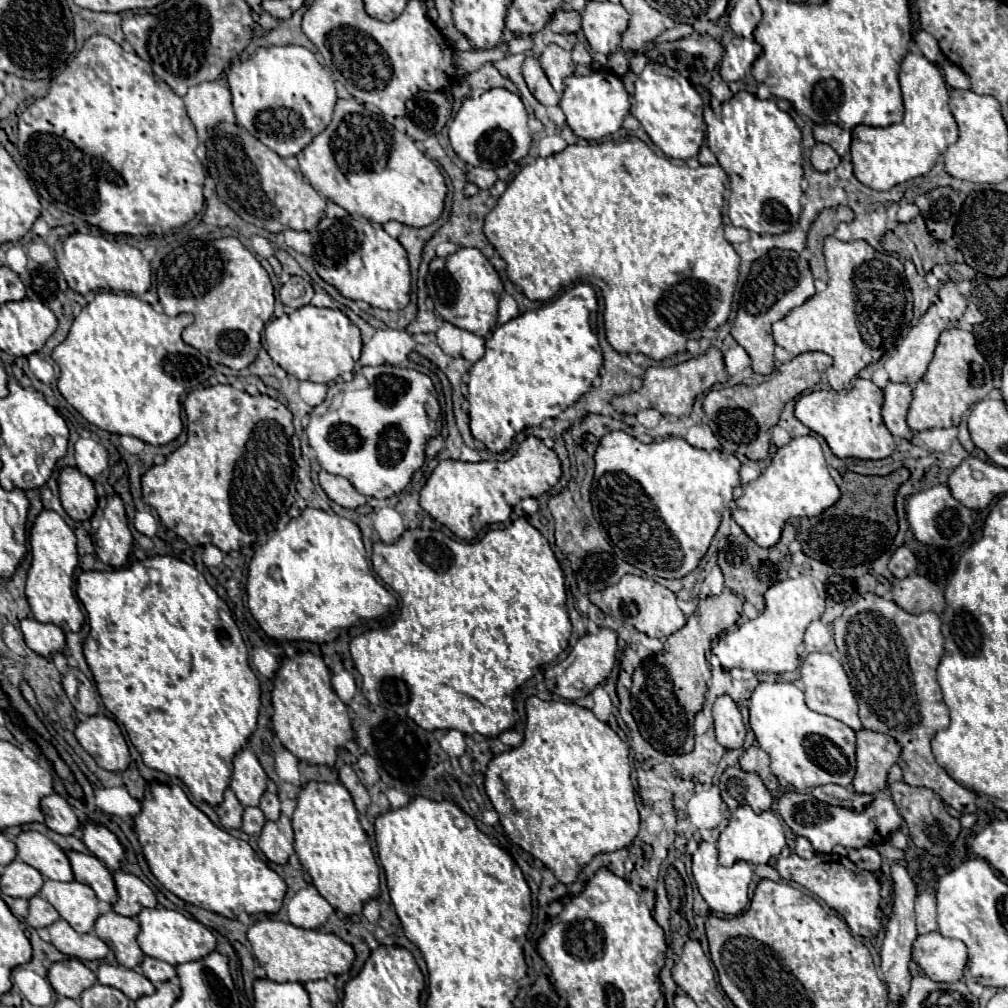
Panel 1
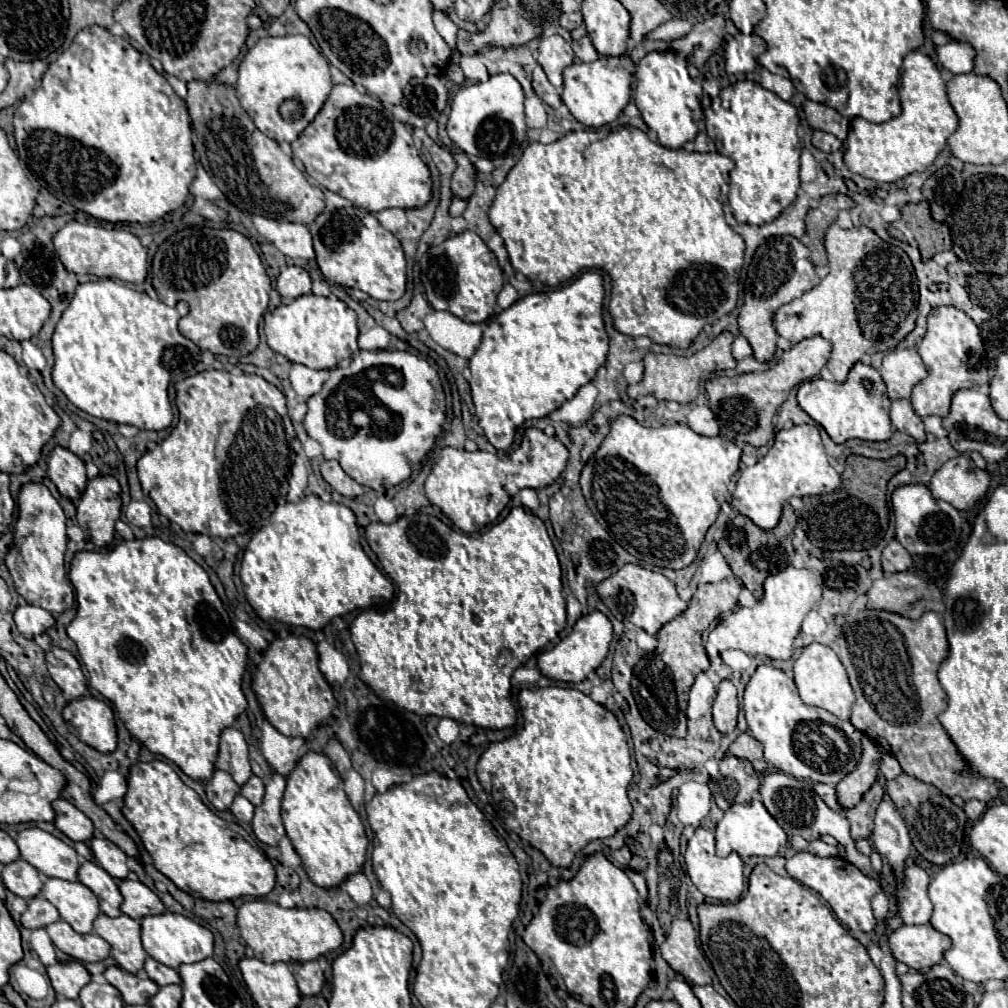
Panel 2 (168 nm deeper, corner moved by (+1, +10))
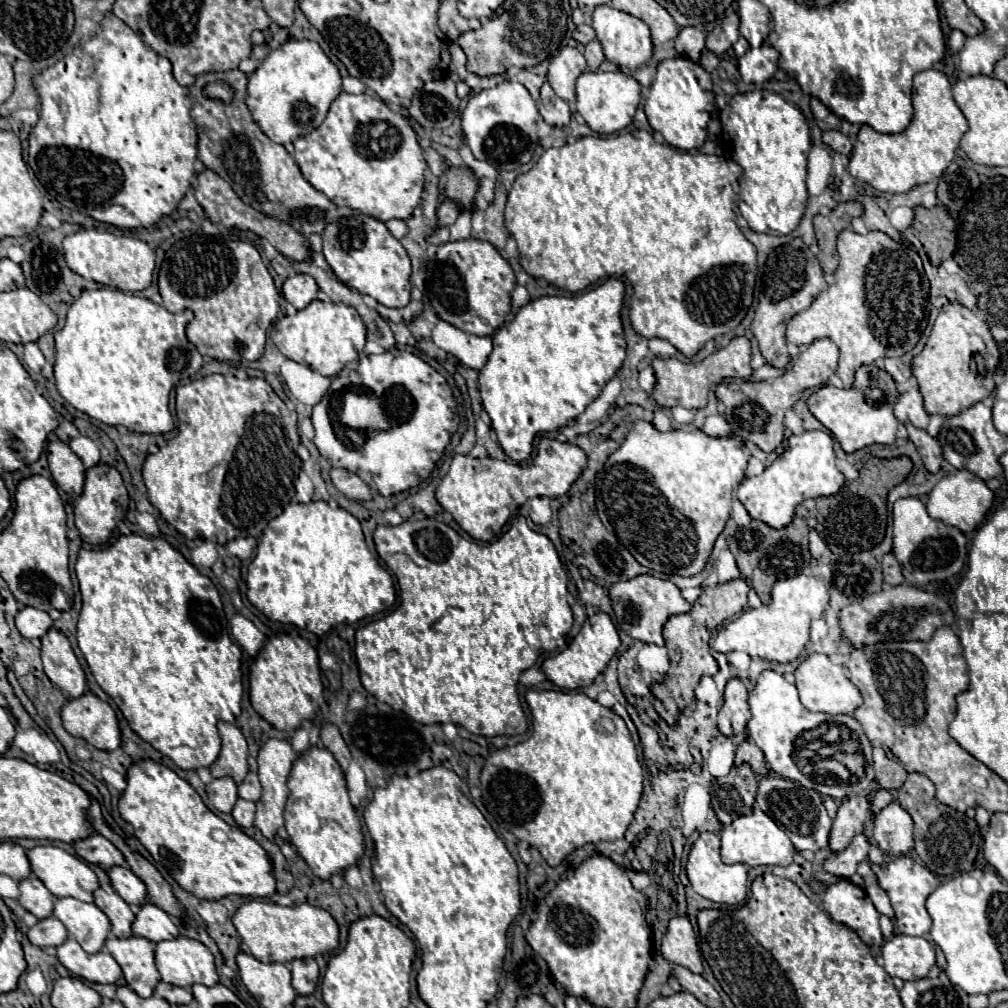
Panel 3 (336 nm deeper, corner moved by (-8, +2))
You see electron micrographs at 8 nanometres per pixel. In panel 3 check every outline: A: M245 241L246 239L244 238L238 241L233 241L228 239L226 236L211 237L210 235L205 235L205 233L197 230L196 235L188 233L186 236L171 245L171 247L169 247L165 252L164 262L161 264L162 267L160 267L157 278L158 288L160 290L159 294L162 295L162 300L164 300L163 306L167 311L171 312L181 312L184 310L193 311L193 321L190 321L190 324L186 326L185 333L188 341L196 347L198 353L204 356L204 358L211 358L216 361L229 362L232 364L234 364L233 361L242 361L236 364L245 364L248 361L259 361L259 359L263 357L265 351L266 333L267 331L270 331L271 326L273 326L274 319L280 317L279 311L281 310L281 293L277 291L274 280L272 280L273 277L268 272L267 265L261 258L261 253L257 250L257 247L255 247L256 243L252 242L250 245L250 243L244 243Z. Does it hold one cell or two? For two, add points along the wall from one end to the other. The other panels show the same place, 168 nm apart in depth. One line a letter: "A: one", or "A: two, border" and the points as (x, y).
A: one

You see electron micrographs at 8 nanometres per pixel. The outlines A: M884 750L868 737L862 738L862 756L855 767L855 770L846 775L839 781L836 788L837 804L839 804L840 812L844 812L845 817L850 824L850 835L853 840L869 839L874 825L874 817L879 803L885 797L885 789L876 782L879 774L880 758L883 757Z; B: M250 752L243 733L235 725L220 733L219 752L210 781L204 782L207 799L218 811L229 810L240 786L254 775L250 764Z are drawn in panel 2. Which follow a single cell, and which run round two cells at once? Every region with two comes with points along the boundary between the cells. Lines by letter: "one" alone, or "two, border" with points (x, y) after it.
A: two, border (875, 781), (854, 807), (843, 811)
B: two, border (216, 770), (224, 770), (240, 785)

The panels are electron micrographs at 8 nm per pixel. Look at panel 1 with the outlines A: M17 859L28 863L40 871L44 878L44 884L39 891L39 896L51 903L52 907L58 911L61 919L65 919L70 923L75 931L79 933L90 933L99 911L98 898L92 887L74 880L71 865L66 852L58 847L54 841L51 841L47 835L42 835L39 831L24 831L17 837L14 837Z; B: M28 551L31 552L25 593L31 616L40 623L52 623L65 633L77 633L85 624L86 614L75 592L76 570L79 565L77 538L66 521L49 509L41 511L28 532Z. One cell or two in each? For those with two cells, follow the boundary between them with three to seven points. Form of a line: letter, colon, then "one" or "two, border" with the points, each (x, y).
A: two, border (44, 878), (54, 878), (63, 881), (73, 880)
B: one

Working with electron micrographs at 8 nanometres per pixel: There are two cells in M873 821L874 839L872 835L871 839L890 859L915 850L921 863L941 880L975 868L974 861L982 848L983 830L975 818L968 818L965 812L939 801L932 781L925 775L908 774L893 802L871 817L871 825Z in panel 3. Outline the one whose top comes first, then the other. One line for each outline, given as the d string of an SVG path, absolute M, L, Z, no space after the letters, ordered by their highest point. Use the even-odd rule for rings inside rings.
M920 773L908 774L906 782L895 793L895 799L914 821L913 850L932 874L944 880L975 868L974 861L982 848L983 830L975 818L968 818L965 812L956 811L939 801L928 777Z
M895 798L890 805L871 817L871 825L873 821L874 839L872 835L871 839L886 857L893 859L913 850L914 821L909 813L897 804Z

